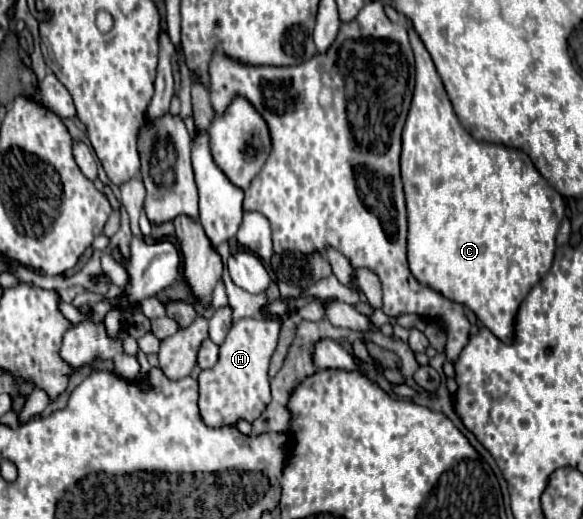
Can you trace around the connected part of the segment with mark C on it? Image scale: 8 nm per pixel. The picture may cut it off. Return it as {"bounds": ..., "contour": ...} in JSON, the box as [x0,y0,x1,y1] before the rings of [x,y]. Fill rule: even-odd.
{"bounds":[401,21,565,343],"contour":[[[407,21],[407,25],[409,41],[415,55],[415,93],[403,129],[401,151],[401,177],[409,217],[409,269],[419,283],[435,289],[453,303],[467,305],[477,315],[477,319],[503,343],[513,343],[515,317],[529,287],[523,283],[521,277],[523,273],[541,277],[551,269],[555,253],[555,235],[561,219],[565,217],[565,201],[539,175],[533,161],[523,151],[495,143],[475,141],[461,127],[441,83],[441,77],[435,71],[429,51],[415,33],[411,21]],[[517,251],[527,253],[531,269],[523,271],[519,267],[519,259],[515,259]]]}

